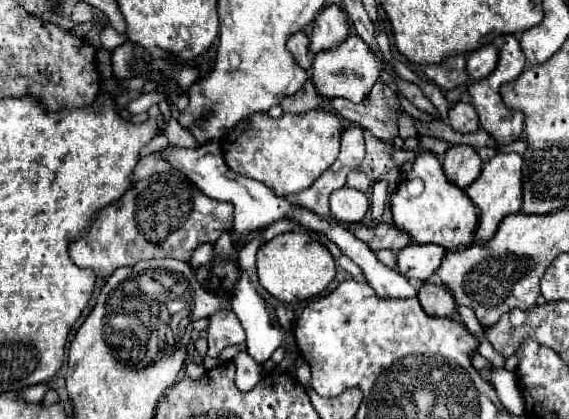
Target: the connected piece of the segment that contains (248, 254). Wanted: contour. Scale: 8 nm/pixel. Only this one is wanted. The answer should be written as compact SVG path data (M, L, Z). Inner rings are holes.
M253 239L251 243L247 243L241 251L239 251L239 265L243 269L247 269L249 277L251 277L251 283L255 289L259 289L259 281L257 281L257 273L255 273L255 253L261 245L261 239Z

